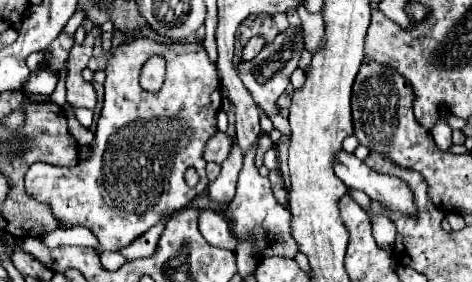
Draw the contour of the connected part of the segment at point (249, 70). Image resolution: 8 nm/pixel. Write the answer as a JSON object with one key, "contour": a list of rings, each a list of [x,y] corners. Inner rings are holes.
{"contour":[[[289,28],[287,32],[279,34],[271,44],[267,44],[257,58],[237,64],[239,78],[243,80],[243,84],[245,84],[247,90],[251,92],[253,100],[257,102],[257,106],[259,106],[263,112],[269,114],[274,127],[288,138],[290,138],[291,135],[289,121],[281,115],[280,111],[275,108],[275,105],[277,104],[277,100],[279,100],[279,96],[287,90],[289,78],[291,78],[293,70],[297,70],[301,52],[303,52],[303,34],[301,34],[301,32],[295,32],[293,28]]]}

